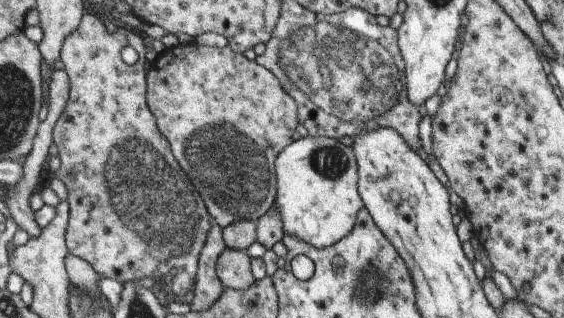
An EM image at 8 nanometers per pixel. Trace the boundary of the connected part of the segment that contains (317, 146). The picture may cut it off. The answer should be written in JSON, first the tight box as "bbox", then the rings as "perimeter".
{"bbox":[273,136,363,249],"perimeter":[[[307,136],[283,148],[274,162],[273,178],[276,181],[274,206],[278,211],[282,230],[286,234],[301,240],[305,247],[325,249],[352,232],[358,211],[363,204],[358,194],[358,166],[351,147],[341,144],[335,138]]]}

